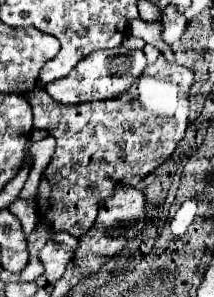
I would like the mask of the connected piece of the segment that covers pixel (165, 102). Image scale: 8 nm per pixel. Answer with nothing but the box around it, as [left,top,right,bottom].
[28,56,192,238]

